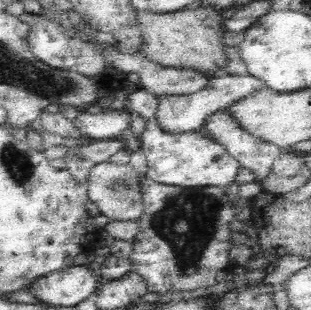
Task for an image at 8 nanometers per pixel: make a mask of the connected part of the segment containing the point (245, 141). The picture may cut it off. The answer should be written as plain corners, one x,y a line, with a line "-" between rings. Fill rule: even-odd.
230,108
217,109
211,115
207,115
202,127
209,129
209,133
237,159
241,168
251,170
256,178
255,183
258,184
272,172
271,167
284,150
243,129
233,117

